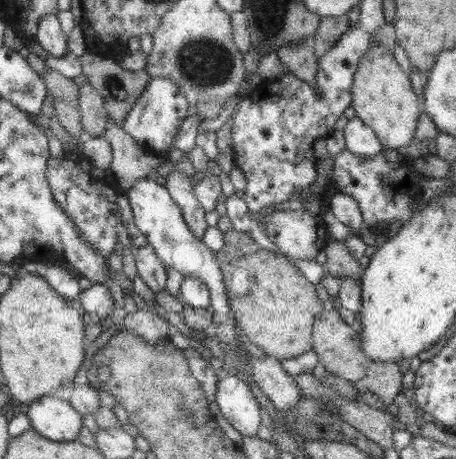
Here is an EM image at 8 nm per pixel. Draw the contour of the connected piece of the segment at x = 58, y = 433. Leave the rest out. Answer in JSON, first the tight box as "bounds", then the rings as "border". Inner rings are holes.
{"bounds":[27,394,83,442],"border":[[[53,394],[32,401],[27,415],[32,429],[44,438],[58,442],[76,440],[83,426],[82,414],[72,408],[70,401]]]}

